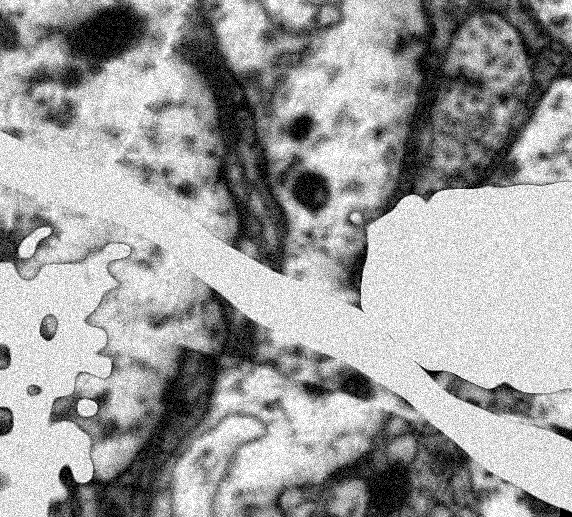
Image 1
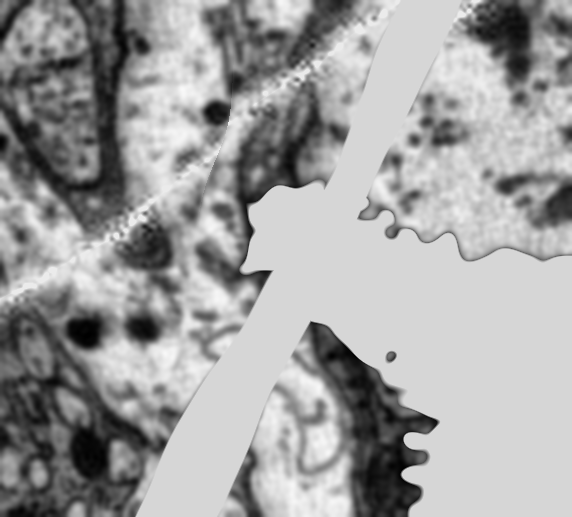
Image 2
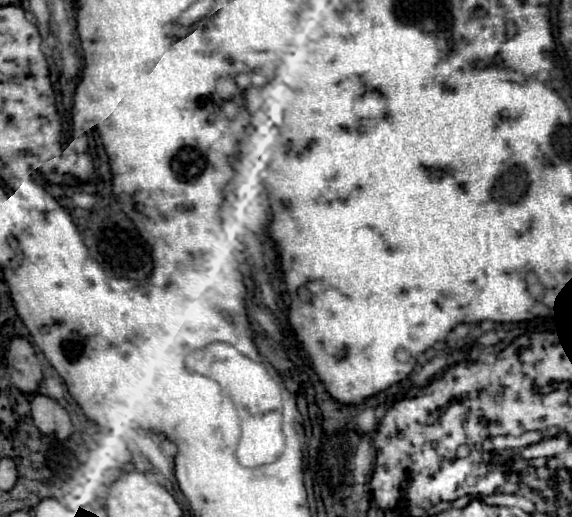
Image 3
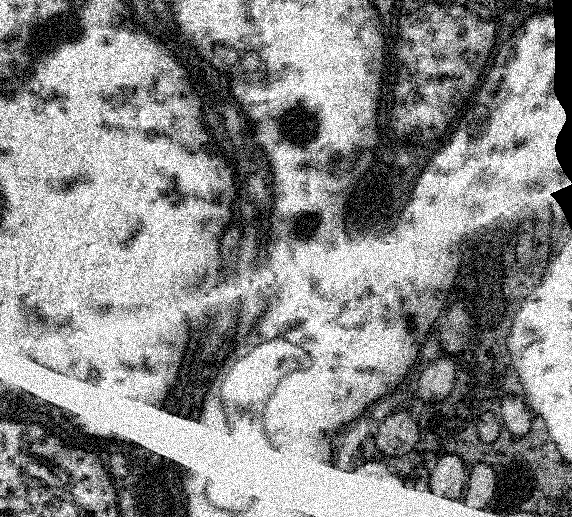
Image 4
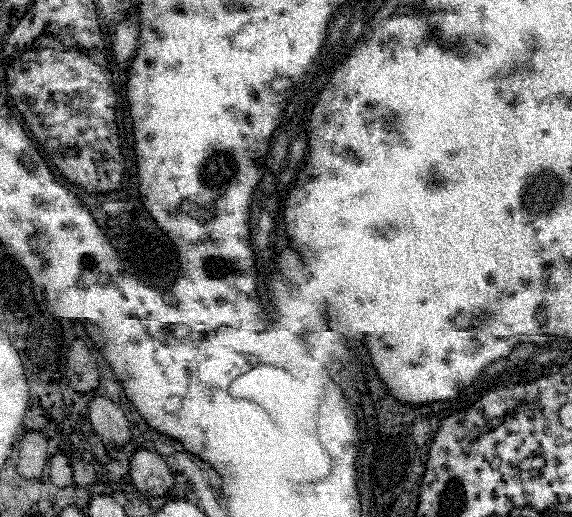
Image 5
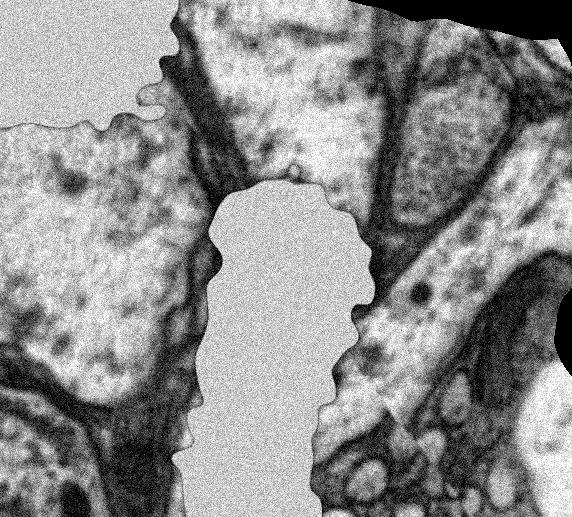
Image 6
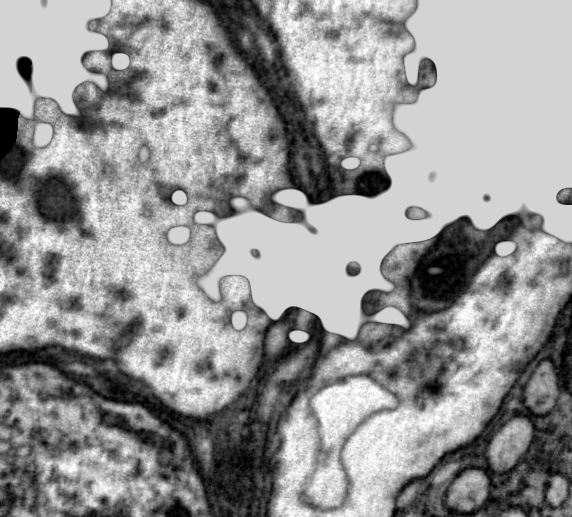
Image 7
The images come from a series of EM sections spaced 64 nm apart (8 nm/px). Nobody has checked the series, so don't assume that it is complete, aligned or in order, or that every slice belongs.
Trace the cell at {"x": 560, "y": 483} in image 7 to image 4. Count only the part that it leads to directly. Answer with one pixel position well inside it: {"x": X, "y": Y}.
{"x": 487, "y": 428}

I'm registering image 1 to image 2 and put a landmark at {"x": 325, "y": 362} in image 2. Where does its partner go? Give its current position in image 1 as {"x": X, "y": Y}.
{"x": 193, "y": 419}

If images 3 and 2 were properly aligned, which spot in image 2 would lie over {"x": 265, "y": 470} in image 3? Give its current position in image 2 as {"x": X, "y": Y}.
{"x": 322, "y": 475}

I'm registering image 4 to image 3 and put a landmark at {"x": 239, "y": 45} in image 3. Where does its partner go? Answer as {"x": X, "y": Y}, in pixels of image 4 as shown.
{"x": 231, "y": 22}

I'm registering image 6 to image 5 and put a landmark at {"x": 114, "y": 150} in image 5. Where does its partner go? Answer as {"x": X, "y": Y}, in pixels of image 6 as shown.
{"x": 400, "y": 181}

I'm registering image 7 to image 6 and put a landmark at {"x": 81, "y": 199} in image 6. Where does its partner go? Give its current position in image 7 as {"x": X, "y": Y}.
{"x": 179, "y": 212}

